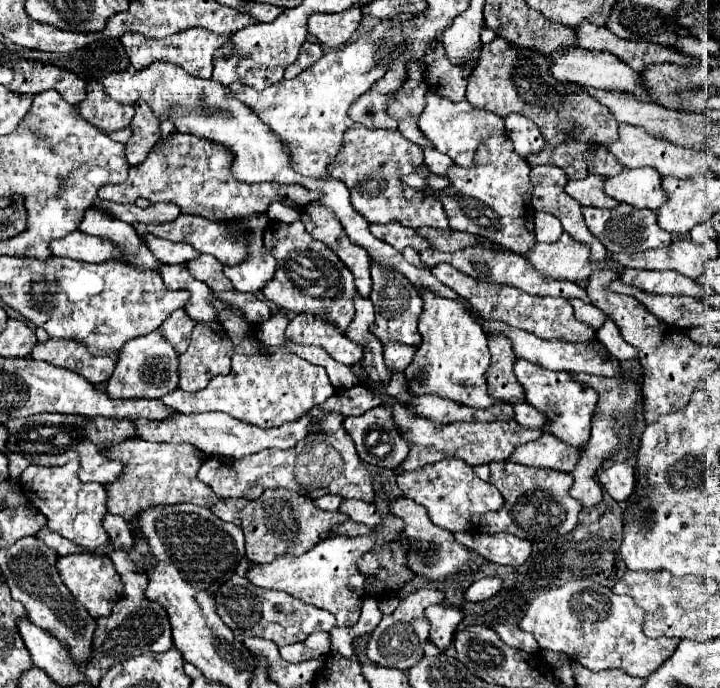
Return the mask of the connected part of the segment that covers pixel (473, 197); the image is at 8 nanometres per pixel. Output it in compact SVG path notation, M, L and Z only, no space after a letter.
M500 133L490 135L476 153L476 167L460 167L454 165L446 177L452 185L446 191L438 191L444 211L448 213L450 229L466 231L474 235L482 235L508 247L518 255L530 255L536 243L534 235L534 211L532 211L532 183L530 183L530 167L524 163L520 155L516 155L512 141Z

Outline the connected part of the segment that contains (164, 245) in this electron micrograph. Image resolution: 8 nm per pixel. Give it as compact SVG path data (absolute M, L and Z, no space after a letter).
M154 235L144 237L144 243L156 255L156 259L166 265L184 265L184 263L200 257L200 253L188 243L172 243L172 241L156 239Z

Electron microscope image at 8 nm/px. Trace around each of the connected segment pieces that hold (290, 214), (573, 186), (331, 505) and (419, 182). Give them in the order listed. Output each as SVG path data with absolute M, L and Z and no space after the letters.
M272 203L272 207L268 207L268 217L274 221L284 221L284 223L292 223L300 219L300 211L294 207L286 207L280 203Z
M588 175L588 179L584 179L584 181L570 181L566 185L566 193L572 199L576 199L580 205L614 209L620 203L604 193L604 181L606 181L606 177L602 177L602 175Z
M324 495L324 497L316 499L316 507L326 509L326 511L338 511L340 503L342 503L342 497L338 497L338 495Z
M418 167L412 175L406 175L406 177L404 177L404 183L410 185L410 187L414 187L414 189L422 189L422 191L424 191L424 189L426 189L426 183L424 183L426 173L430 173L428 167Z

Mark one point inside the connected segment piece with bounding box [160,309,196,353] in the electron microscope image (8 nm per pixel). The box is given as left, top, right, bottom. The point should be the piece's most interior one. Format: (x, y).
(177, 328)

